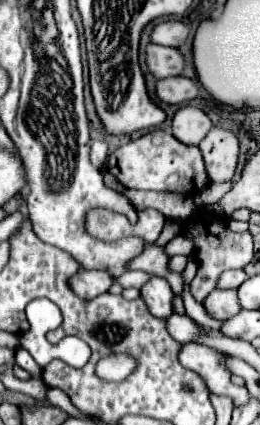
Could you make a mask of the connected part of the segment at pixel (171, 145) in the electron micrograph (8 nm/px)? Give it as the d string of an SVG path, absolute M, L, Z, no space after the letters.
M154 129L146 135L120 145L114 153L108 155L108 171L128 189L146 189L146 191L168 191L190 195L208 185L208 175L198 147L188 147L174 139L174 135Z

